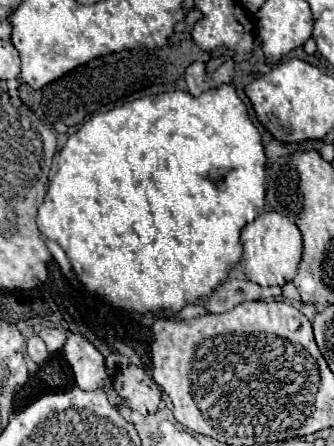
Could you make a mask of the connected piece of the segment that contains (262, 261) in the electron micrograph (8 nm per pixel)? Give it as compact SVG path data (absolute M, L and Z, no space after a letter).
M276 211L262 213L254 223L244 227L240 237L244 247L242 267L250 281L258 283L260 287L272 287L283 286L286 281L294 279L302 255L302 235L300 229L292 221L288 221L288 217Z

